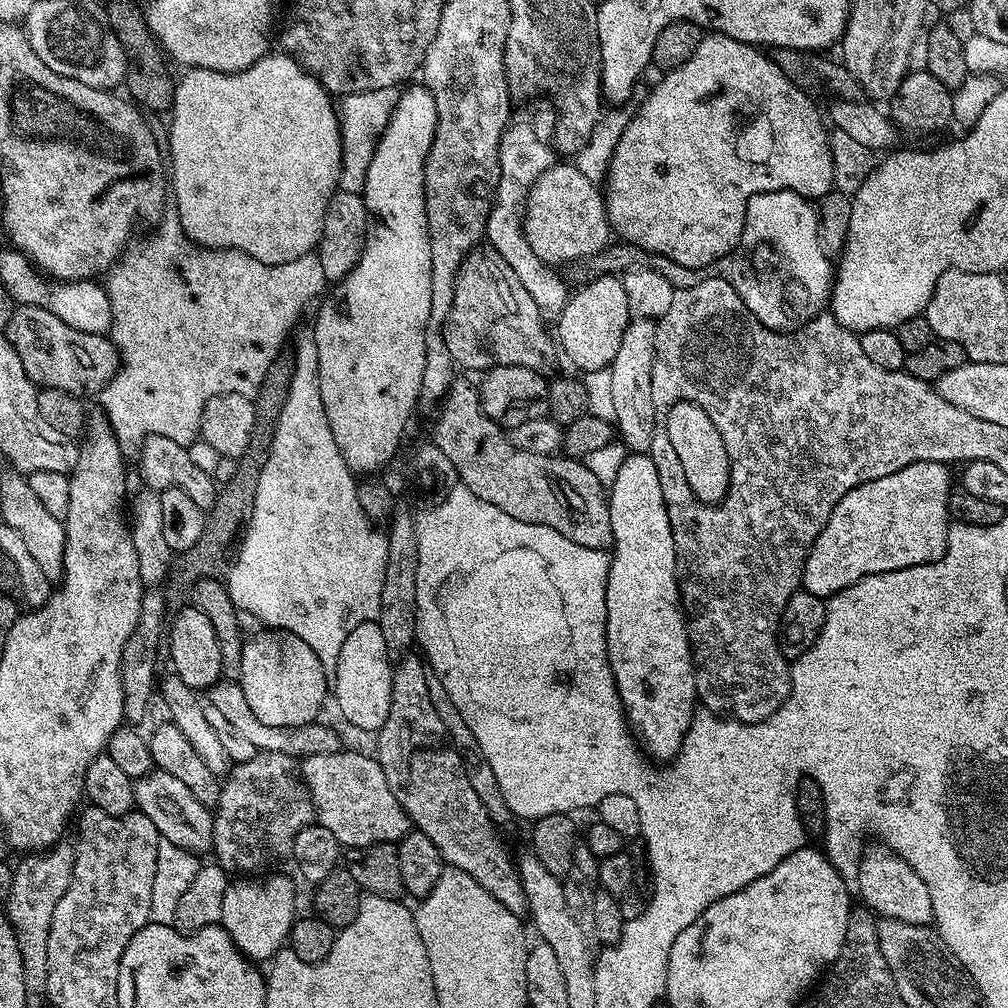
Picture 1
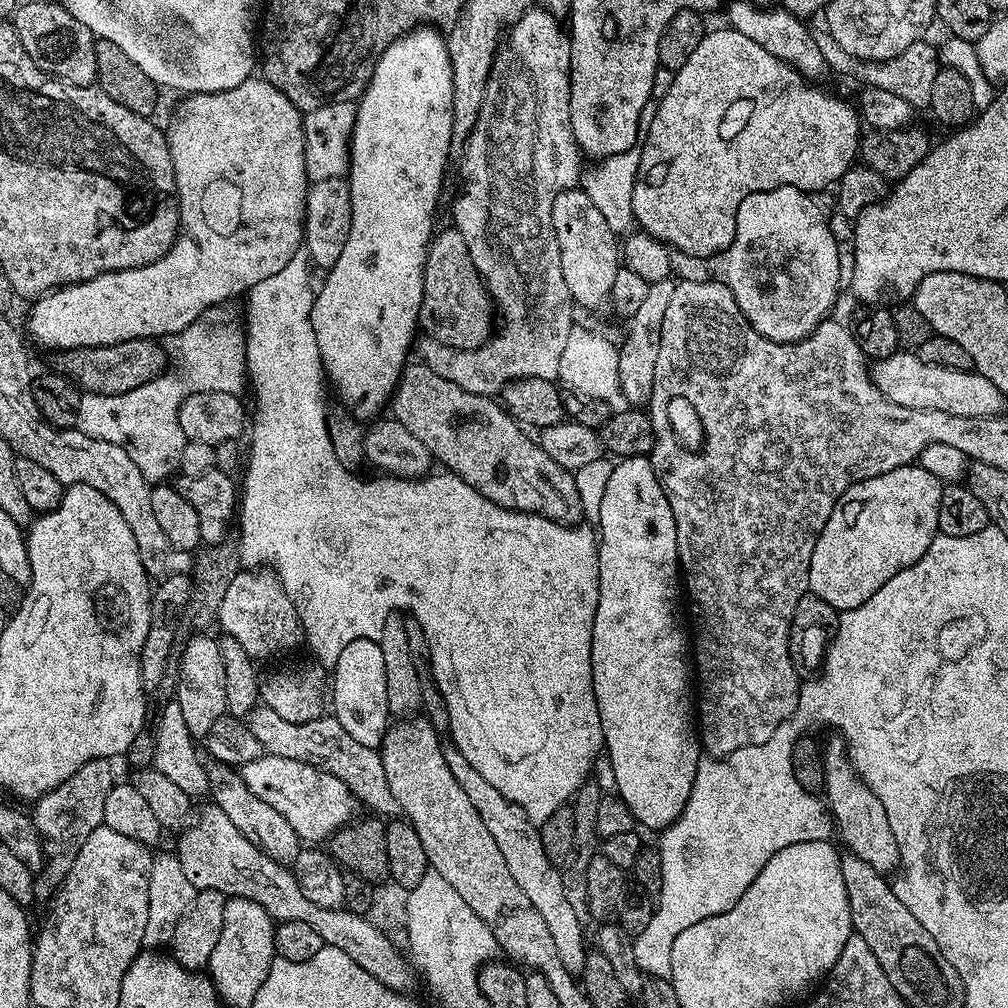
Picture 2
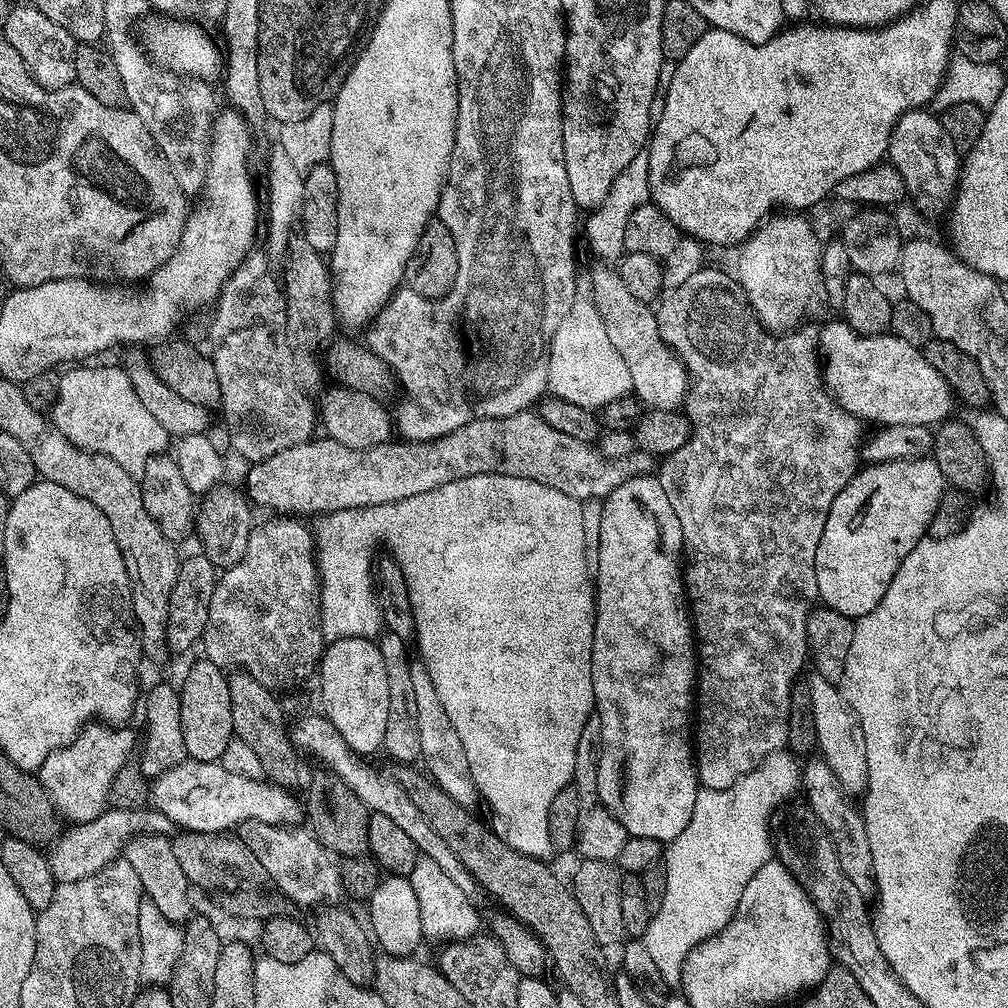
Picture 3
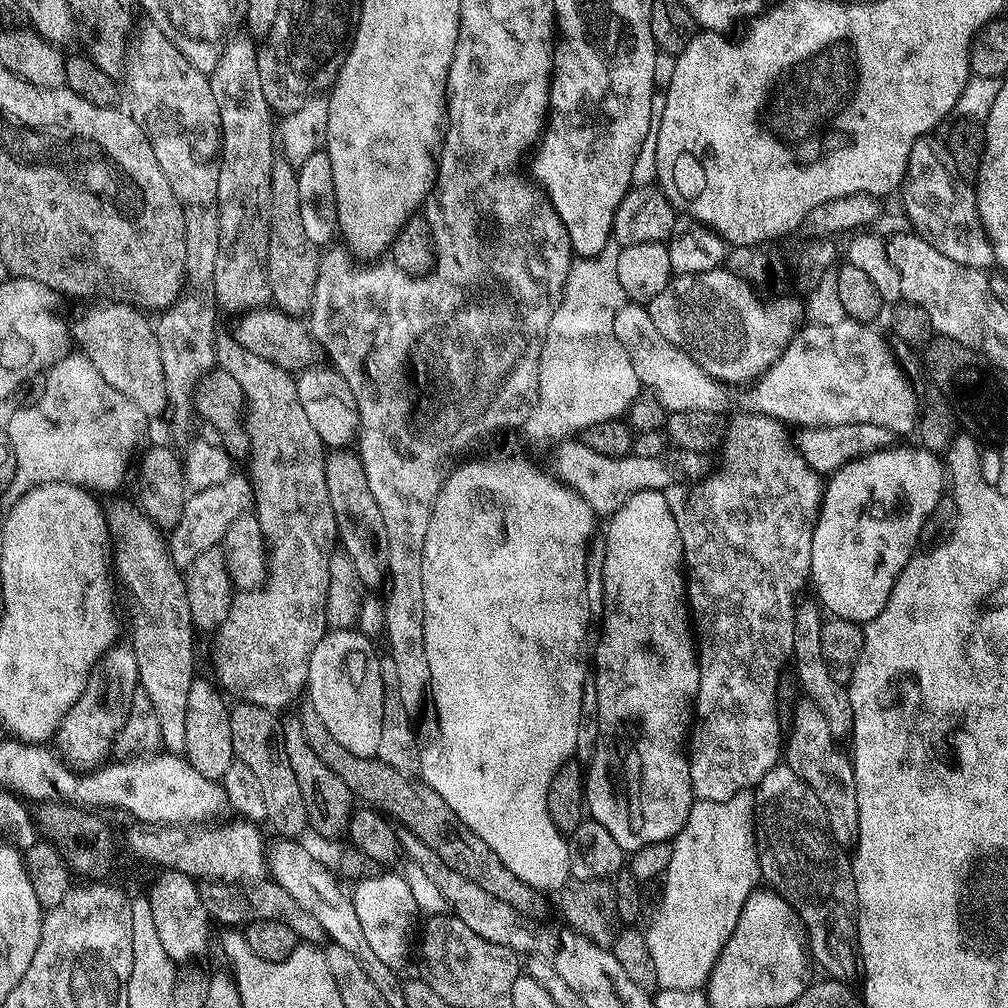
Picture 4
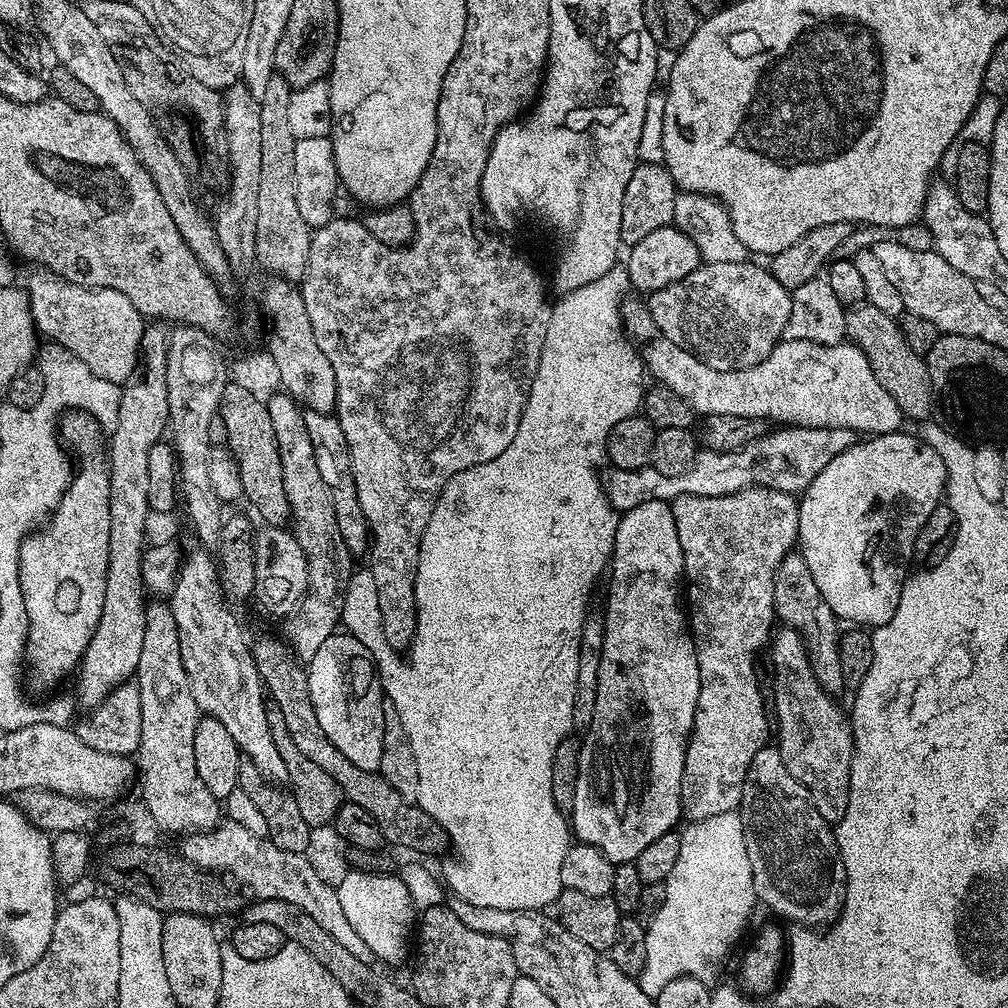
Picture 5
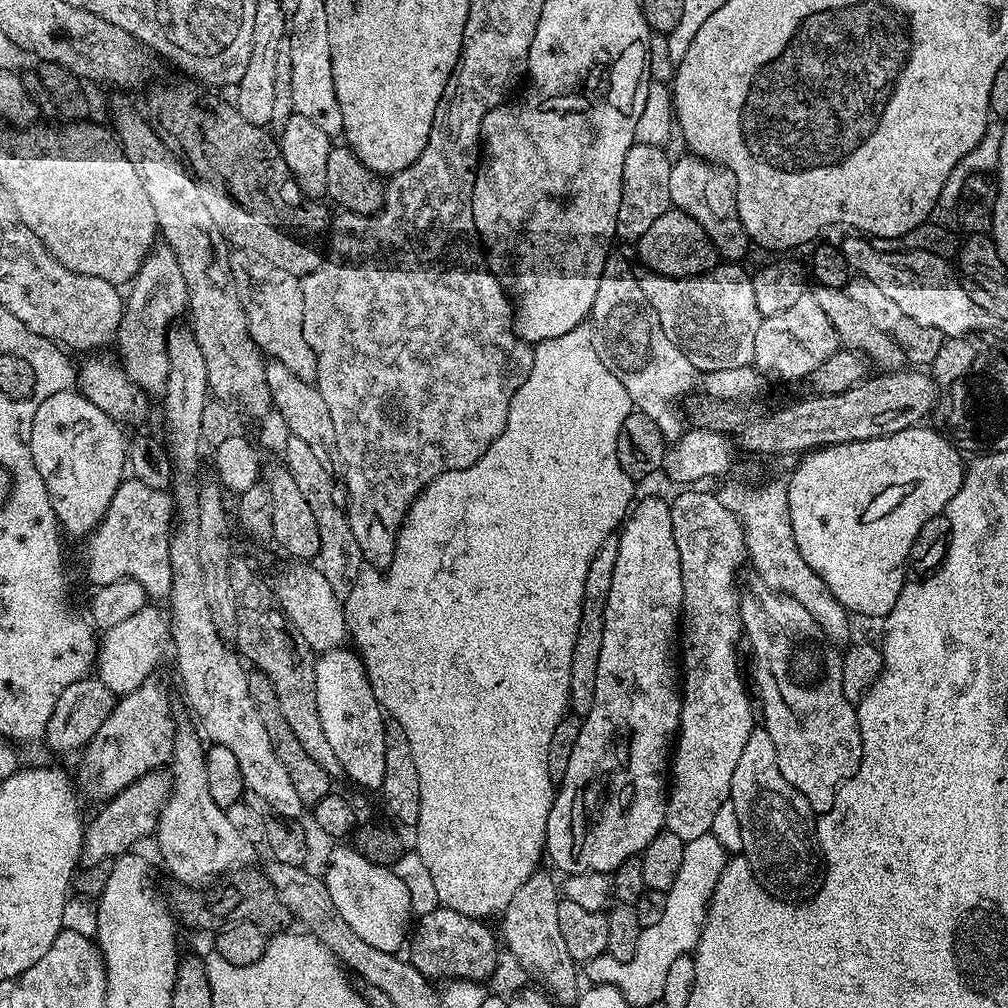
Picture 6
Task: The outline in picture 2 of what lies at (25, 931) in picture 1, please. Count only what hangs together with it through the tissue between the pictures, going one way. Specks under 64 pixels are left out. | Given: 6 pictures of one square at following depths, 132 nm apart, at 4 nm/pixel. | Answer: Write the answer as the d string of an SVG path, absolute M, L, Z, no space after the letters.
M91 760L86 766L78 766L66 782L62 782L54 790L35 801L36 812L31 813L32 824L39 832L41 841L46 845L46 863L42 871L35 877L36 896L51 897L66 878L82 842L94 834L104 823L106 810L106 794L110 794L114 777L113 765L106 760Z

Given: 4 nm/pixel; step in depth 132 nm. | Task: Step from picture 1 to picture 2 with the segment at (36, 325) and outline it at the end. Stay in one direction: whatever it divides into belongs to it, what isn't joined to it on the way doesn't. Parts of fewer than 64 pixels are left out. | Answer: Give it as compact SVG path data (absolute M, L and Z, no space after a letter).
M155 339L123 340L110 346L94 346L93 348L69 348L61 351L59 356L59 371L67 376L77 389L85 393L92 392L93 397L126 394L150 382L166 368L165 345Z

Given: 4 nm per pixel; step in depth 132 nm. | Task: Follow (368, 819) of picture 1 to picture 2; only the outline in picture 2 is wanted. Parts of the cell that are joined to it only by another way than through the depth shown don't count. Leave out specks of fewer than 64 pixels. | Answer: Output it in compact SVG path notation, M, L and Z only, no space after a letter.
M265 754L262 758L254 758L254 762L239 765L238 774L246 782L250 794L274 806L274 810L278 810L278 814L290 822L294 834L298 834L301 841L327 841L339 828L353 823L357 815L358 801L355 796L323 767Z

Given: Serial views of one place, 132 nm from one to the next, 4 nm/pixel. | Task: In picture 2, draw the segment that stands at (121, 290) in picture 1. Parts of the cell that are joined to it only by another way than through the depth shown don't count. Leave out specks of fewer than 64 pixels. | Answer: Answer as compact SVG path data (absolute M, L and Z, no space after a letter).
M230 307L207 308L189 328L171 337L166 348L168 365L159 376L126 394L95 397L96 421L83 425L82 431L90 438L122 446L149 482L167 481L167 476L171 477L179 469L186 443L178 422L181 402L195 392L239 393L243 384L245 387L248 371L248 361L244 358L246 328Z

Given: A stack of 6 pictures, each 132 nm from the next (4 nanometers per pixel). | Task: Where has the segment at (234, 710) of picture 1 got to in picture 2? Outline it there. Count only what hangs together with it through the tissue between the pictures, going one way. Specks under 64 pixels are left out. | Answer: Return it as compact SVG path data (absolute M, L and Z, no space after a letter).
M261 705L248 714L246 723L267 755L325 768L347 786L363 807L366 805L376 810L377 815L394 816L400 812L397 800L387 785L379 751L355 741L335 715L323 714L310 722L292 723L270 707Z

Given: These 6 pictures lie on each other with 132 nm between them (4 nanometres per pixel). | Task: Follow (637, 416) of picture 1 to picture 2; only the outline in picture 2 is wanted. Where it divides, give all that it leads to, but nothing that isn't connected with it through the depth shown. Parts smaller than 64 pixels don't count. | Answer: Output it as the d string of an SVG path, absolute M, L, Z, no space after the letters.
M669 278L662 282L649 284L646 290L646 299L634 310L634 314L627 317L628 341L619 345L618 382L622 386L622 394L627 398L629 405L644 406L652 399L654 386L654 362L658 362L658 342L662 334L662 317L674 295L677 281Z

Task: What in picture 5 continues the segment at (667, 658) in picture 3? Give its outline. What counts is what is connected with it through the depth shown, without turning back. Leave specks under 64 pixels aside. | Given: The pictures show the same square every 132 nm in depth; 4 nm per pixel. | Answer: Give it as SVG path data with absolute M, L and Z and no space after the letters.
M659 500L658 502L642 502L642 506L634 506L634 510L623 513L620 516L620 525L616 531L614 538L614 550L612 551L612 559L610 561L610 573L612 572L612 585L608 588L608 602L604 609L604 641L602 642L602 654L600 655L600 665L598 666L598 694L594 702L594 718L590 722L590 726L583 733L582 743L580 745L580 765L578 766L578 786L574 786L574 806L570 813L570 832L573 837L581 844L589 844L598 850L602 850L602 854L606 854L606 858L611 860L613 864L630 864L635 862L638 854L642 854L642 850L646 850L646 846L650 846L650 842L654 842L654 838L662 838L662 834L673 831L677 827L676 823L682 820L680 807L682 806L682 774L684 773L684 749L688 747L688 738L692 734L692 723L694 722L694 714L698 706L698 690L700 689L700 671L698 670L698 658L696 657L696 647L692 641L689 621L686 619L685 609L682 607L682 577L684 575L684 559L682 558L682 542L678 542L678 526L674 522L674 514L672 513L672 505L667 500Z

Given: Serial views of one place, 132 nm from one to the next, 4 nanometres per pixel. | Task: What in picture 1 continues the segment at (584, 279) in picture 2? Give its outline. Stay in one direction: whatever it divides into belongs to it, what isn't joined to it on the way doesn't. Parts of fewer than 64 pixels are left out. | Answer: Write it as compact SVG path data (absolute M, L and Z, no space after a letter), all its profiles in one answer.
M557 162L550 170L543 172L529 188L528 199L523 206L524 237L526 242L530 242L530 250L538 254L543 264L557 266L556 264L572 264L575 260L588 262L599 256L610 244L608 211L604 209L601 189L590 178L586 178L586 174L582 174L582 170L578 170L575 163Z

